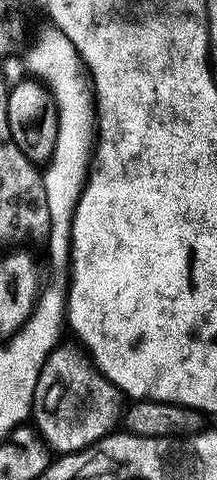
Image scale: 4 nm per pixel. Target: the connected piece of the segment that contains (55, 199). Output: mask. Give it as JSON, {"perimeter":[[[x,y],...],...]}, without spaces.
{"perimeter":[[[49,30],[45,34],[42,42],[28,56],[28,64],[50,88],[56,98],[60,109],[60,139],[54,146],[52,157],[47,160],[43,169],[44,189],[46,190],[46,206],[48,207],[48,250],[52,253],[52,273],[50,279],[53,280],[65,293],[68,291],[68,277],[70,275],[70,256],[64,253],[64,243],[72,243],[72,211],[76,209],[76,203],[82,190],[84,181],[87,179],[90,167],[90,153],[94,148],[94,100],[90,95],[90,84],[86,79],[86,69],[80,62],[80,55],[76,47],[60,32]]]}

